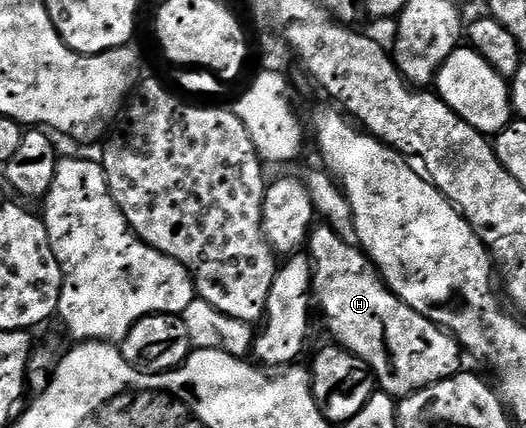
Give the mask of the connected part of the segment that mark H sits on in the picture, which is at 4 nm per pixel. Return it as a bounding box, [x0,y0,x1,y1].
[309,223,465,399]

